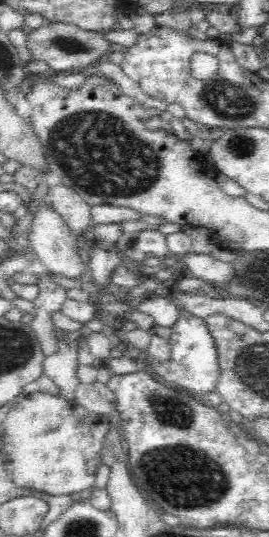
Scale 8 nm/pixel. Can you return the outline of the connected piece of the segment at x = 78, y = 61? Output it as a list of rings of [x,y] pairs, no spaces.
[[[60,21],[43,22],[42,26],[33,28],[25,33],[26,51],[33,60],[43,60],[50,66],[50,71],[70,71],[71,68],[84,68],[88,64],[95,64],[107,59],[110,44],[101,33],[84,30],[76,24]]]

